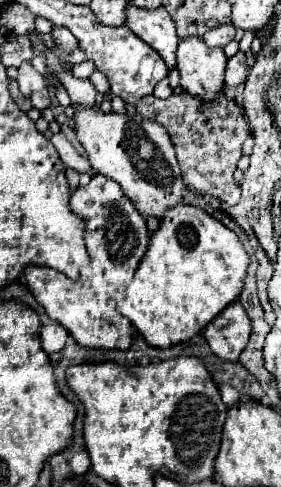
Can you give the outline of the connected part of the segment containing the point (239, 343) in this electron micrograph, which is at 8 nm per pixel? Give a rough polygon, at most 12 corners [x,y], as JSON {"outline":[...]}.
{"outline":[[238,299],[204,337],[218,357],[238,361],[250,319]]}

